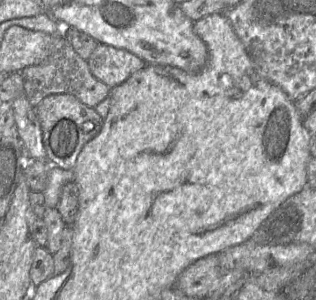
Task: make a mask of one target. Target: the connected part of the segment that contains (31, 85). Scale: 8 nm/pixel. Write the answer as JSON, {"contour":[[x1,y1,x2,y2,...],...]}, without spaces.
{"contour":[[54,37,52,51,47,59,39,65,24,68,21,75,24,80,24,94,34,108,52,94,70,94,88,107,95,108,110,94,110,88,93,76,88,62,76,53,65,37]]}

